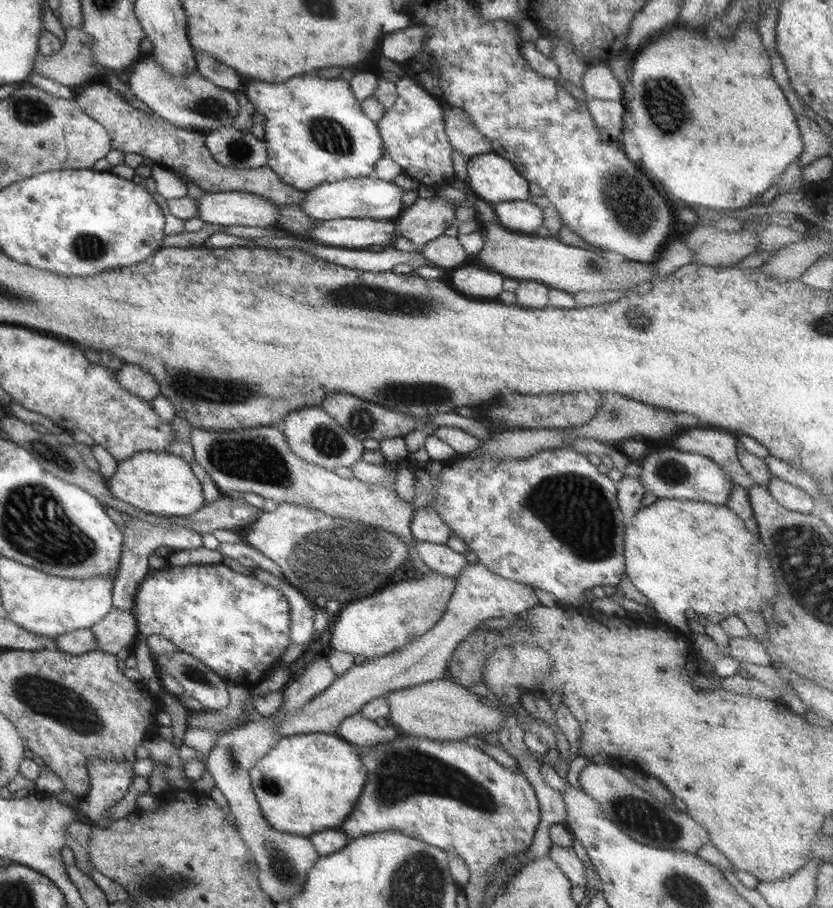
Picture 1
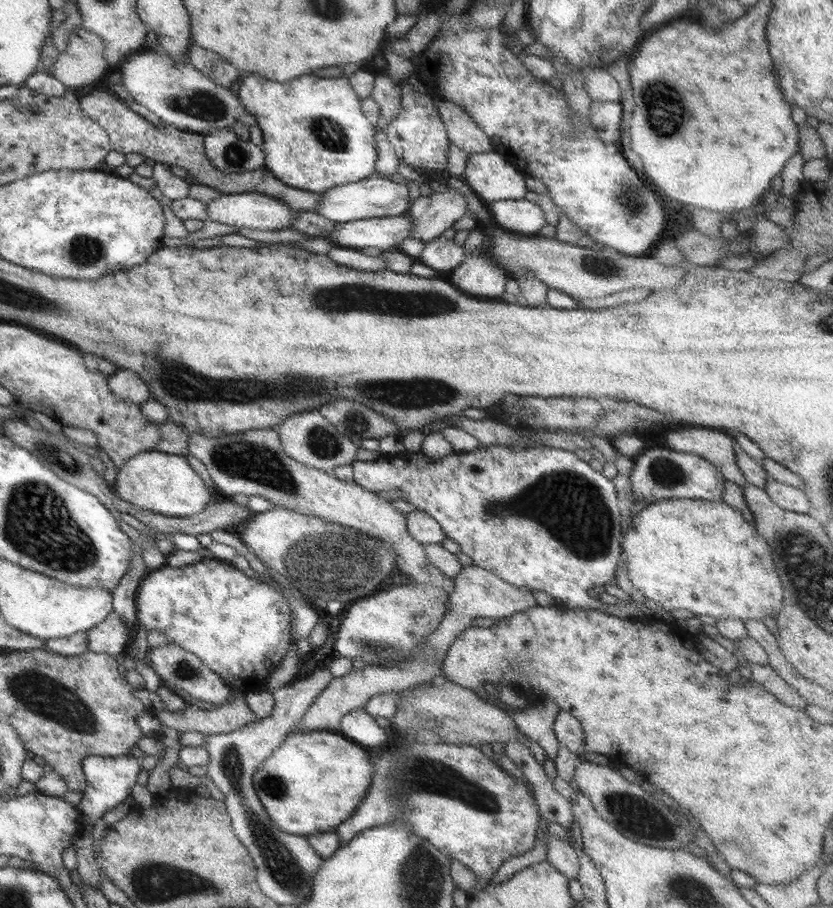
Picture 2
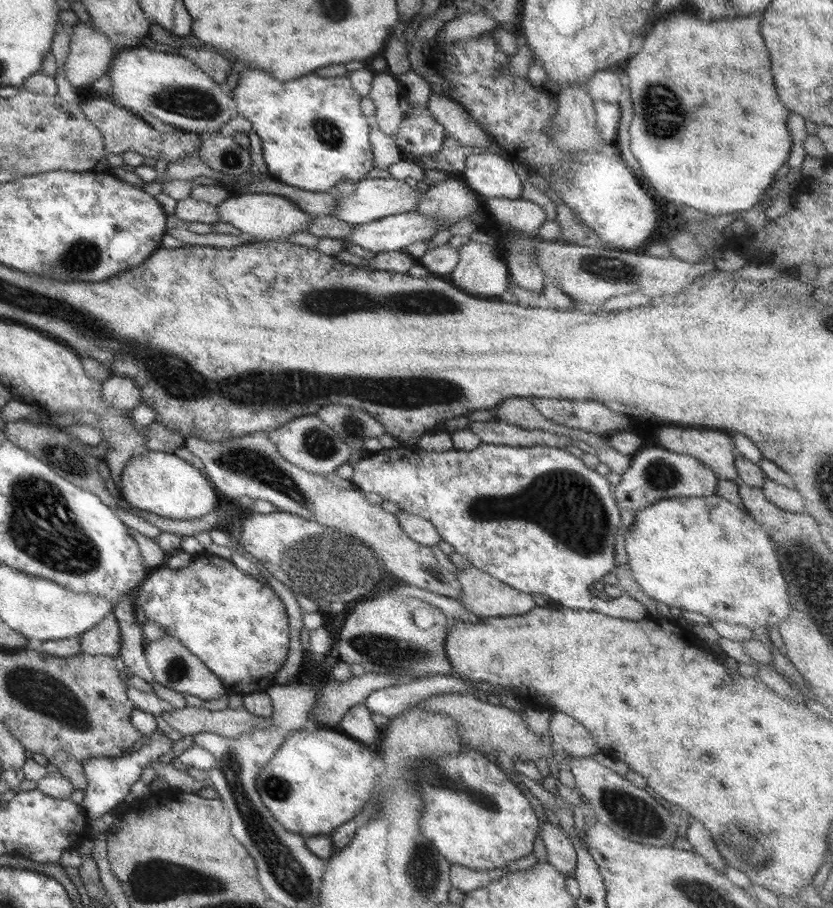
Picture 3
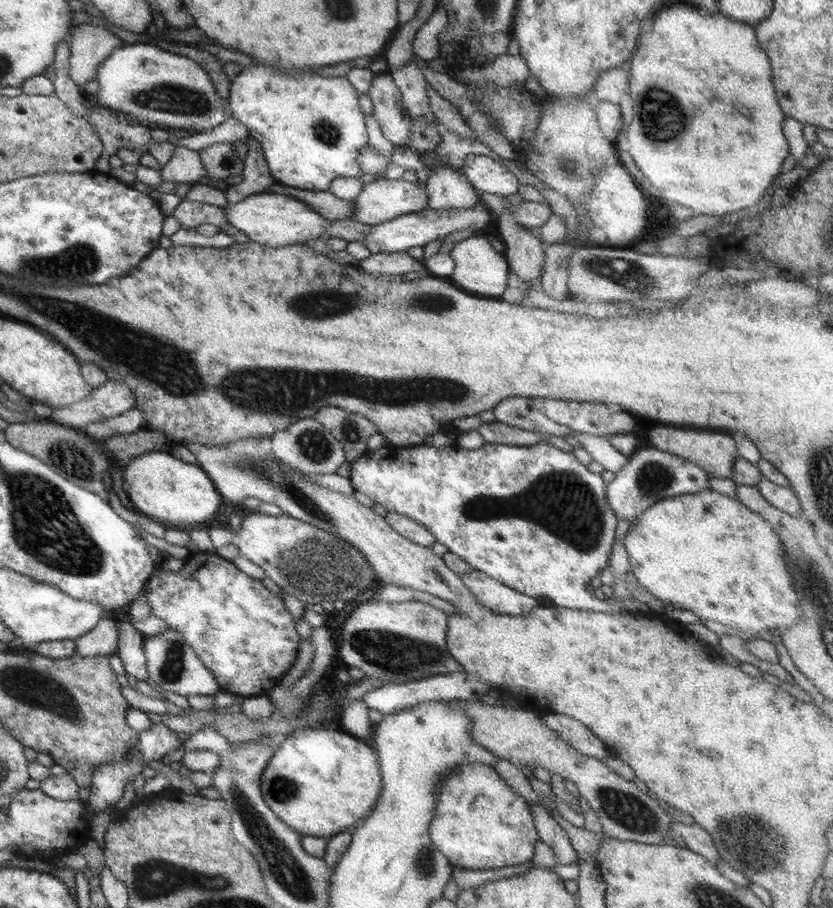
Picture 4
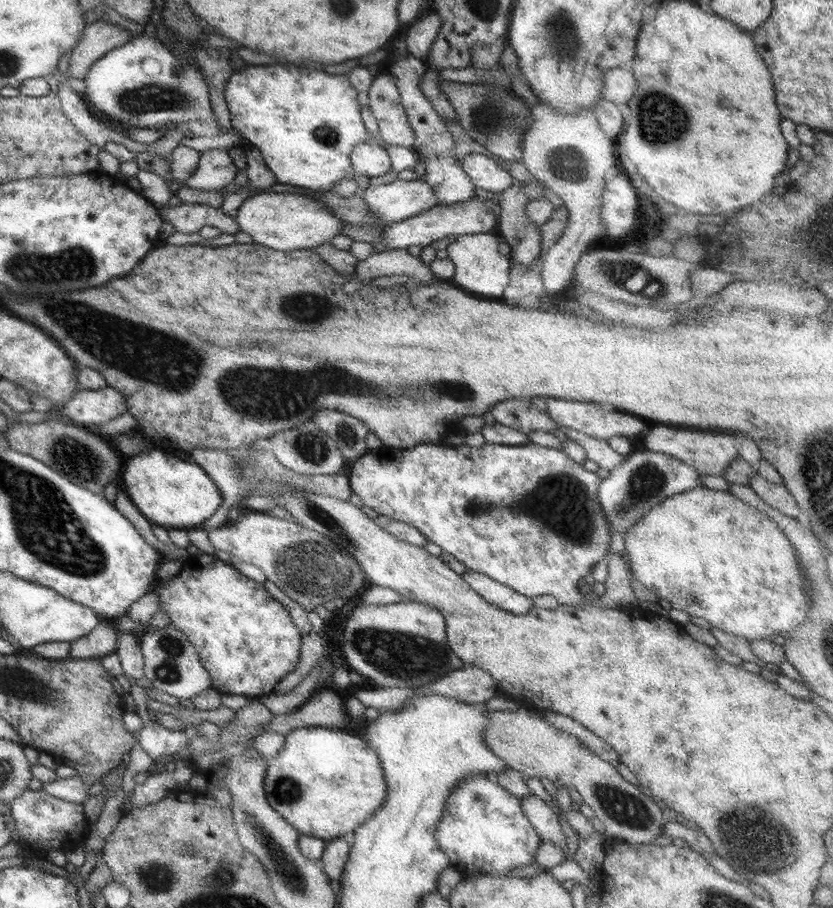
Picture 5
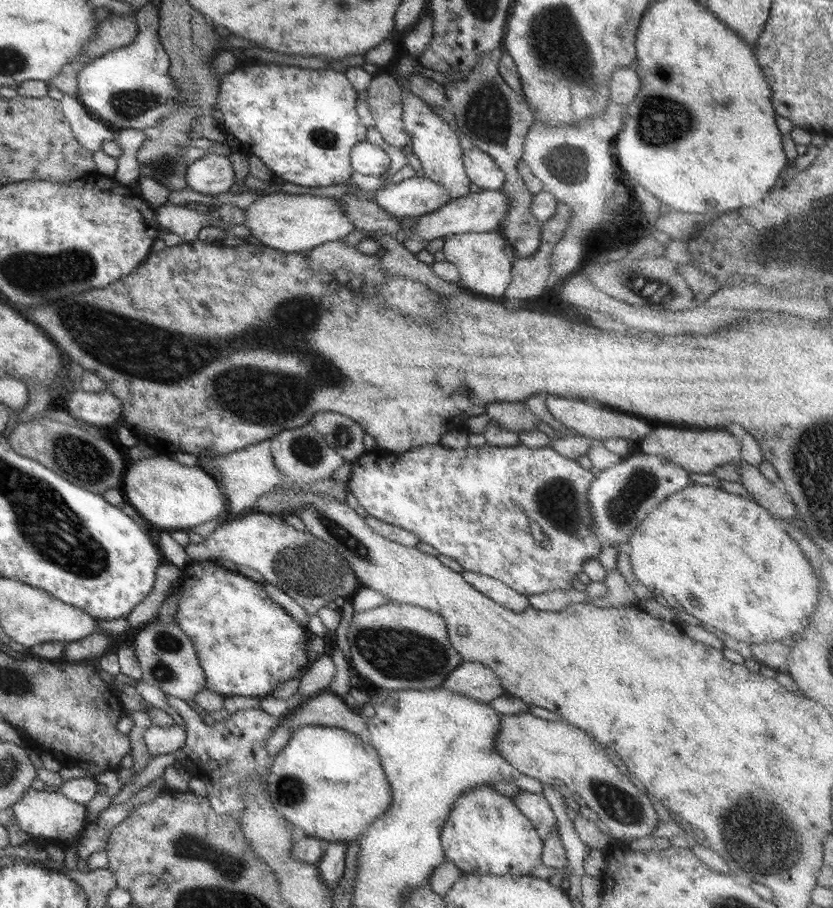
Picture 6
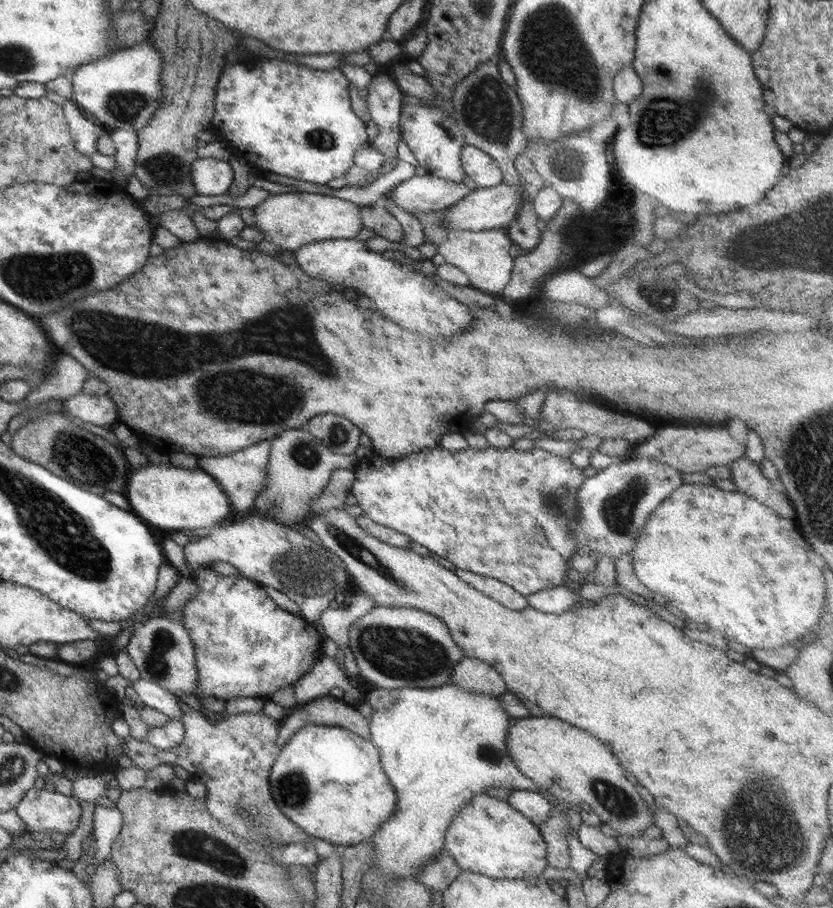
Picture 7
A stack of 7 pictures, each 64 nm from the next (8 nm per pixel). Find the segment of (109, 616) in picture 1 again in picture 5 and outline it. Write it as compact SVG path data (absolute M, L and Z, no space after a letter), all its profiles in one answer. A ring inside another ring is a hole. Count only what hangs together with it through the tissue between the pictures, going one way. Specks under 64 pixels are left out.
M100 619L97 626L81 638L69 643L68 657L70 658L102 658L115 650L118 631L111 620Z

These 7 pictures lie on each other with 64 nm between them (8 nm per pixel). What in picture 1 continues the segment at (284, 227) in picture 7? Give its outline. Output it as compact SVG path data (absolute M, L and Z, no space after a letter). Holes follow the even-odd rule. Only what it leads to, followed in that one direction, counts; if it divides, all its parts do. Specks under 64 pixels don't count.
M205 192L193 199L197 205L197 217L203 223L217 226L257 226L257 228L277 227L280 205L269 202L260 196L246 192Z

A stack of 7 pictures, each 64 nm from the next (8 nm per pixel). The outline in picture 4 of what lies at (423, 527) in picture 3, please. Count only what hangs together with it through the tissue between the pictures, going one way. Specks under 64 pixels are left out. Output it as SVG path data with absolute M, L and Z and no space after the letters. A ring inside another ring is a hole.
M373 505L370 510L377 516L382 516L384 521L389 524L395 532L413 544L427 547L434 541L434 538L428 530L425 530L420 524L417 524L414 520L406 516L399 516L394 512L387 512L382 506L377 505Z

